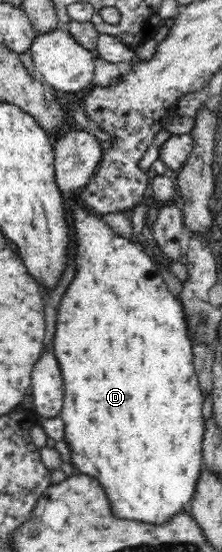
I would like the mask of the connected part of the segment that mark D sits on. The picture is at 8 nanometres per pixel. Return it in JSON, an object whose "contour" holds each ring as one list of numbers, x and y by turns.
{"contour":[[81,202,71,204,71,226,73,226,73,242,75,242,75,254,73,254,73,266,75,266,75,278,65,290,59,308,57,308,57,332,55,332,55,346,53,354,61,366,63,384,65,384,65,404,62,406,60,417,65,427,64,441,72,450,72,465,79,472,95,476,101,485,105,486,105,492,113,500,113,510,121,518,133,518,133,520,145,520,159,524,173,514,177,514,183,507,188,508,198,479,200,470,204,464,202,455,202,440,204,437,203,399,204,394,198,382,198,376,194,369,192,340,187,330,183,305,169,292,169,286,165,283,160,266,147,254,147,244,143,239,131,239,113,230,105,219,89,210]]}

